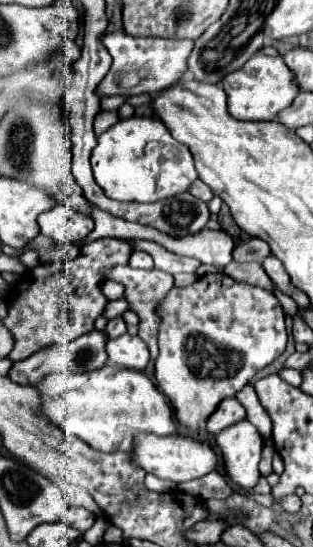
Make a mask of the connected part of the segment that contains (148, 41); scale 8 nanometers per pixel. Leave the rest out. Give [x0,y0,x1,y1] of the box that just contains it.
[98,32,196,96]

